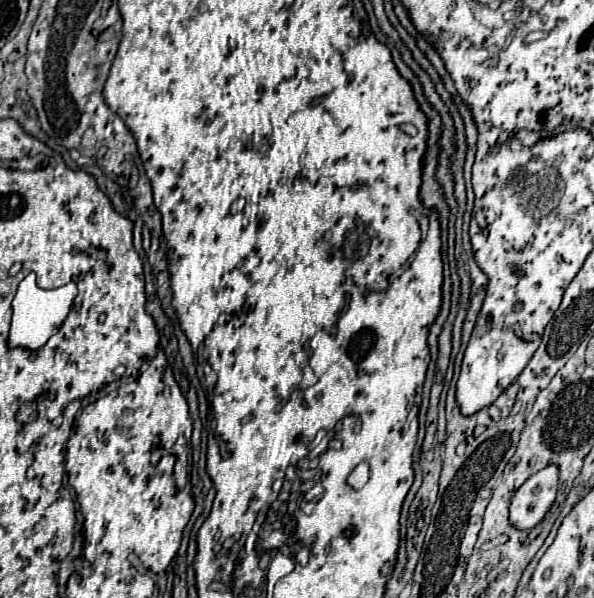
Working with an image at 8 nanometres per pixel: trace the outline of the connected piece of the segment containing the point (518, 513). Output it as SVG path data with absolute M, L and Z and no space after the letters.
M547 465L545 469L531 475L515 491L511 499L509 505L511 523L519 529L535 527L557 497L557 481L559 481L559 469L555 465Z

